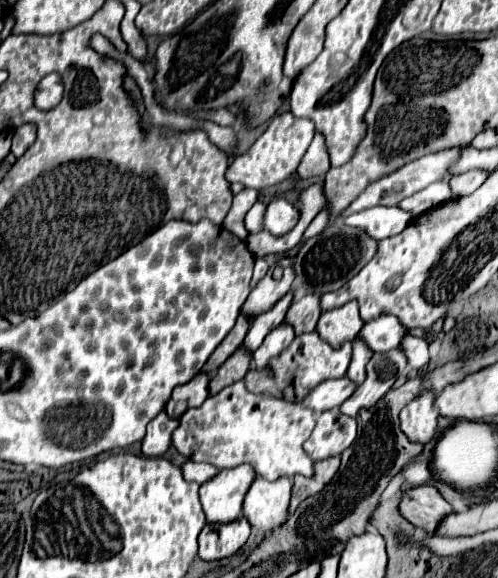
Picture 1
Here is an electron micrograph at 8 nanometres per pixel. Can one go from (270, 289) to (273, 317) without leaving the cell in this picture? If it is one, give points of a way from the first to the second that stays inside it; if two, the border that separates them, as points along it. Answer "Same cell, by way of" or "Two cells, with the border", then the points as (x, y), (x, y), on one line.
Two cells, with the border (252, 319), (255, 316), (259, 316), (259, 314), (263, 314), (263, 312), (267, 312), (290, 289), (294, 288)

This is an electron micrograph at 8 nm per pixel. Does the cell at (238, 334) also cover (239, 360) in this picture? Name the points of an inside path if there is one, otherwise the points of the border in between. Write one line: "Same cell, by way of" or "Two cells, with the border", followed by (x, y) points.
Two cells, with the border (211, 375), (223, 365), (223, 362), (237, 348), (242, 347)

